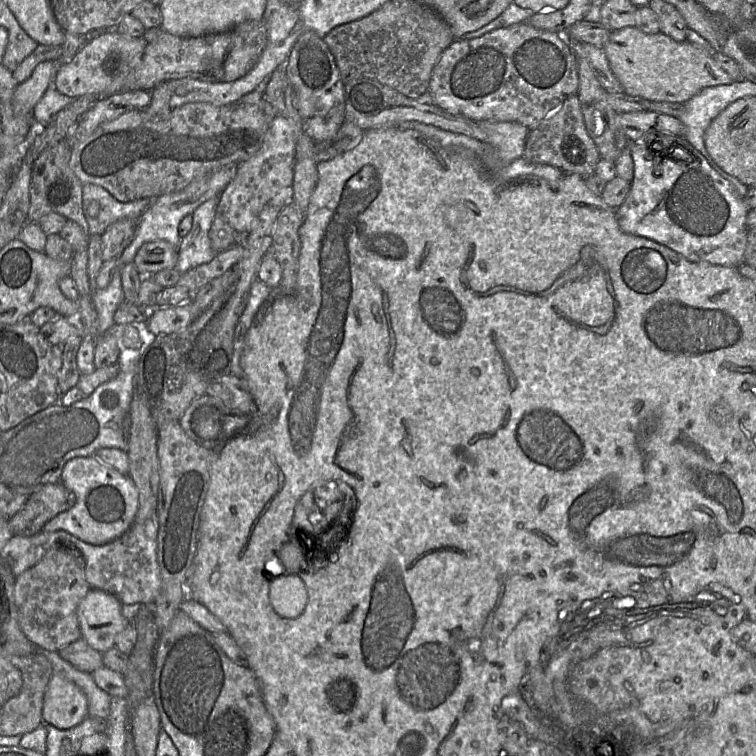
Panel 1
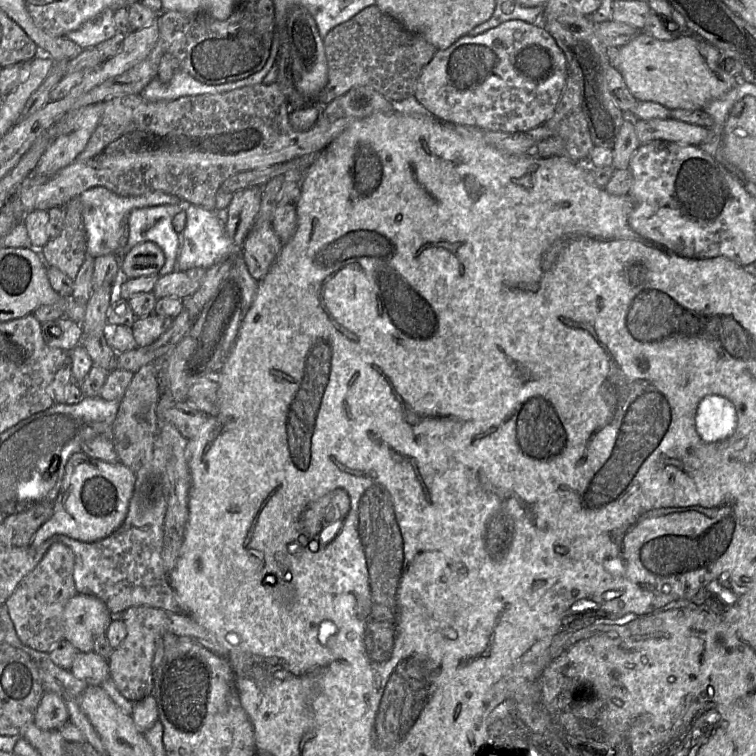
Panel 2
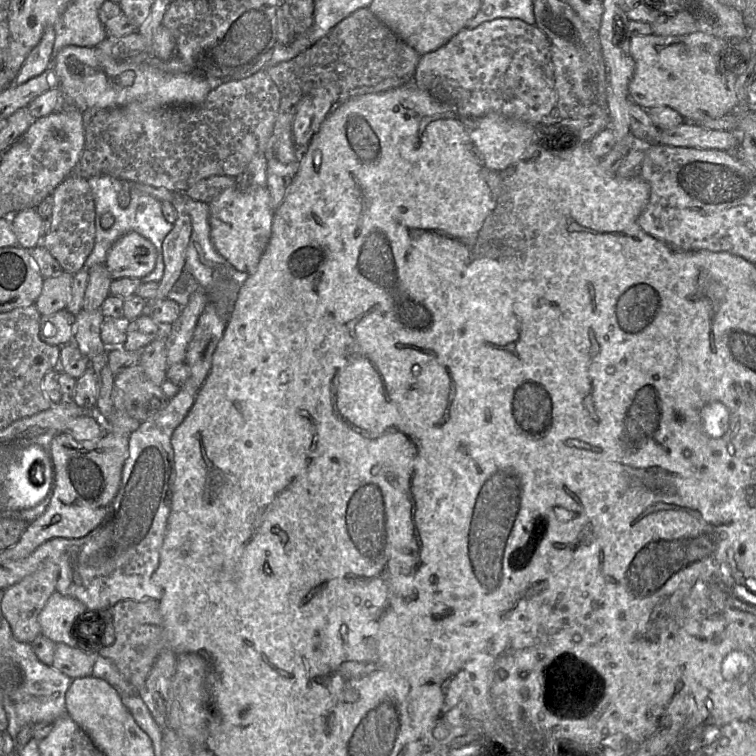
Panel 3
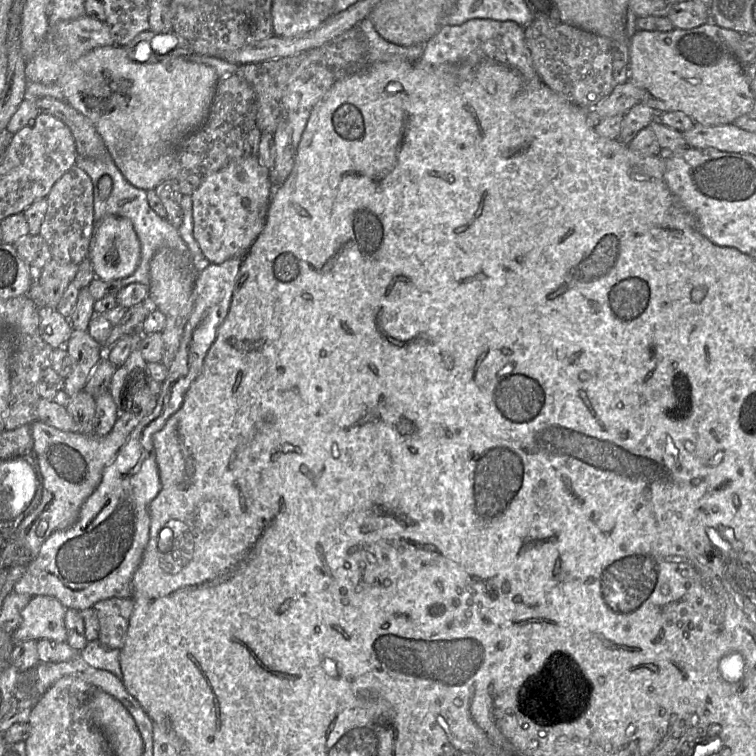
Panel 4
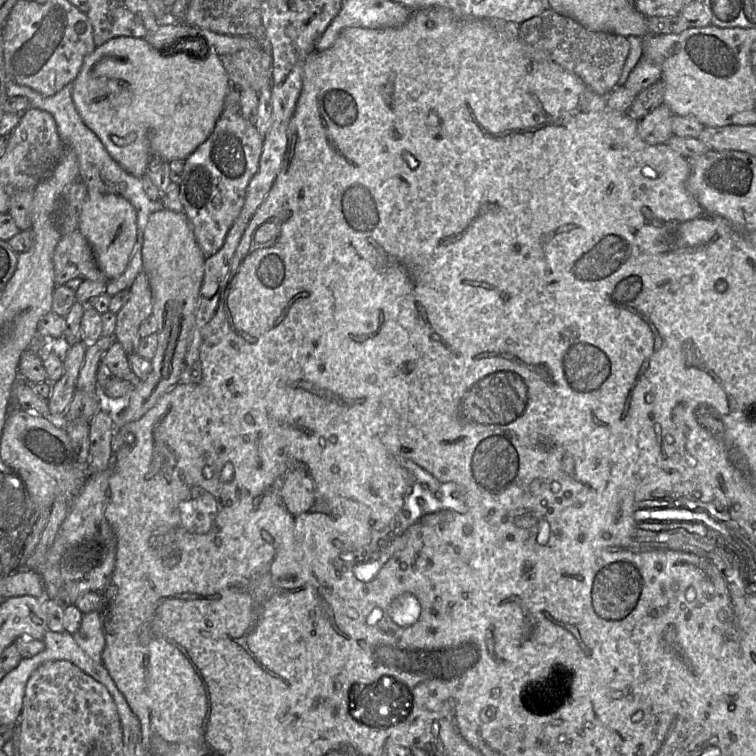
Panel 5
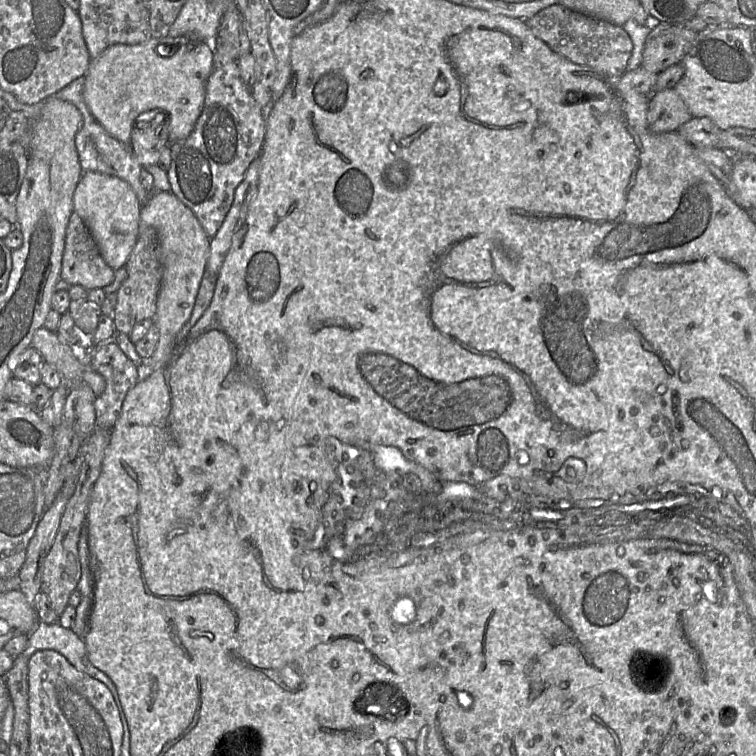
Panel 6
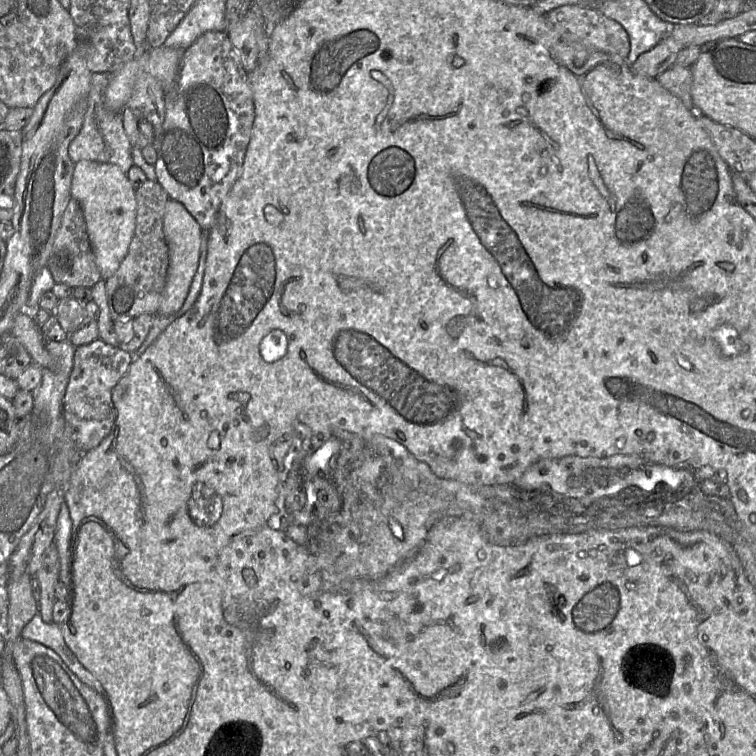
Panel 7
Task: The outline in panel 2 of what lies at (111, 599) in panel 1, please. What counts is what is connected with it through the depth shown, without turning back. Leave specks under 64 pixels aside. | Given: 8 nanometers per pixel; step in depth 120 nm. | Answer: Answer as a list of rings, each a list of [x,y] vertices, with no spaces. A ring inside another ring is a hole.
[[[77,594],[64,607],[64,639],[80,652],[92,652],[95,640],[105,635],[113,618],[99,598]]]

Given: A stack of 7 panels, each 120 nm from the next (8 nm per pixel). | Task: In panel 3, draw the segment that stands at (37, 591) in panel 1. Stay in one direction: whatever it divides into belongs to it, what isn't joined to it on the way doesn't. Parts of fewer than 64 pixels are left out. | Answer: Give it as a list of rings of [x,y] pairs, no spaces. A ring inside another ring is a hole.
[[[49,561],[45,562],[36,572],[4,590],[1,610],[10,624],[13,636],[19,642],[30,644],[36,637],[41,635],[38,617],[49,597],[56,591],[58,577],[59,567]]]

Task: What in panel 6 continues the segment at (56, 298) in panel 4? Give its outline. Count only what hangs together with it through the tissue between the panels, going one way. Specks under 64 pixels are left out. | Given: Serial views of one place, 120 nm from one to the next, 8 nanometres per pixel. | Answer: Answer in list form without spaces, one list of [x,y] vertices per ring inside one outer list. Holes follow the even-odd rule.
[[[75,212],[66,228],[60,279],[87,290],[103,289],[115,279],[114,270],[106,264],[87,226]]]

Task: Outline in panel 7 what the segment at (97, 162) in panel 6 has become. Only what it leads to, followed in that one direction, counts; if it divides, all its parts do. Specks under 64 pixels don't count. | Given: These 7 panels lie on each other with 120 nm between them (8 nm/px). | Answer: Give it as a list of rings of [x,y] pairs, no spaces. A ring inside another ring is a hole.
[[[110,72],[91,74],[87,109],[79,133],[68,146],[68,155],[73,163],[80,160],[112,163],[117,165],[124,173],[127,173],[134,164],[131,156],[131,145],[123,128],[121,114],[109,110],[104,103],[104,91],[109,77]]]

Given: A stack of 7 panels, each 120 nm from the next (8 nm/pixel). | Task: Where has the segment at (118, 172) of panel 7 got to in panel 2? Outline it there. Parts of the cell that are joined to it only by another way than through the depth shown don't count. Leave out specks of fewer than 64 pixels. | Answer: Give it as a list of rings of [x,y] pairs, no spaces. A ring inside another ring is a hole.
[[[143,242],[125,254],[120,265],[120,276],[135,279],[157,274],[165,263],[161,248],[153,242]]]

